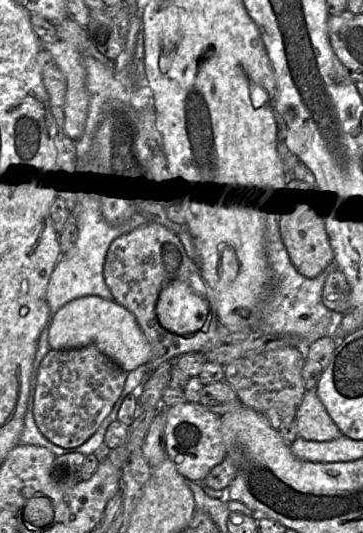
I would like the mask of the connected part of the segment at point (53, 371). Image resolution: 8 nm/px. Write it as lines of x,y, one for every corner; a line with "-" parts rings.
93,345
50,350
39,364
33,389
33,414
38,429
62,448
82,445
111,412
127,374

